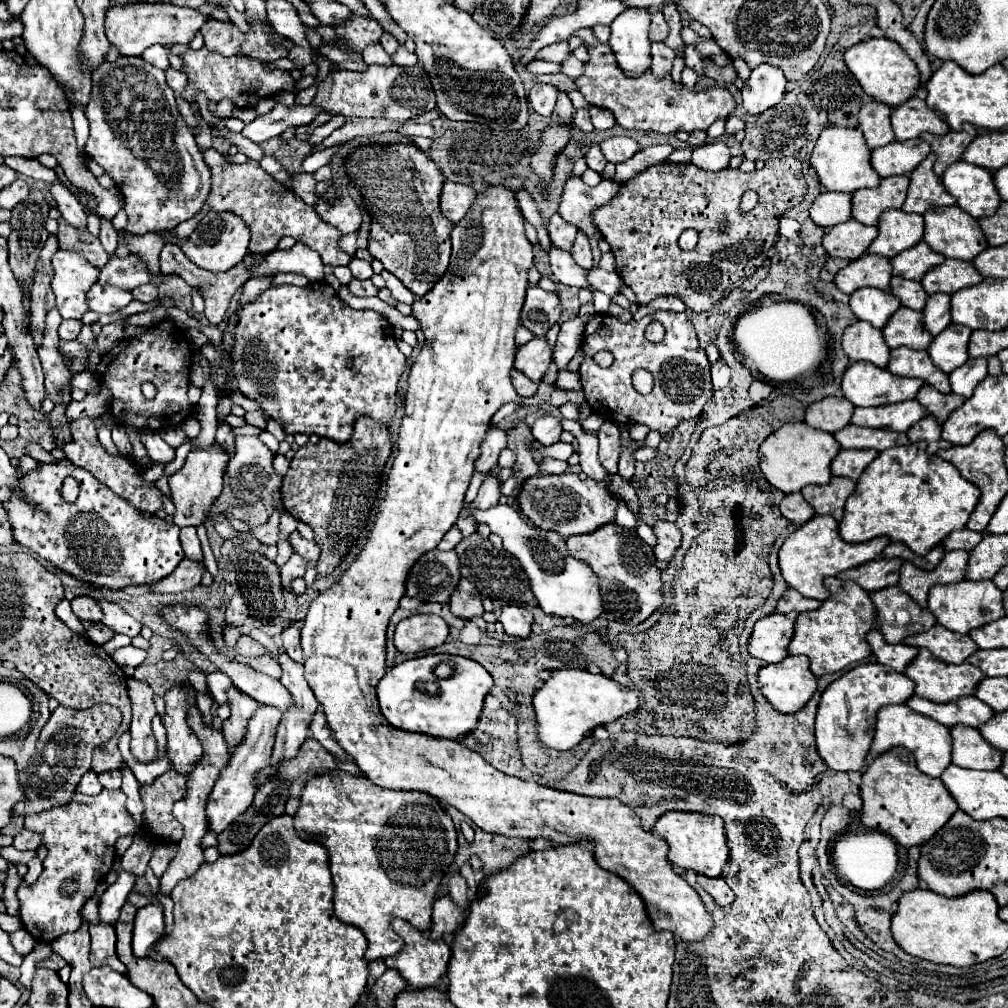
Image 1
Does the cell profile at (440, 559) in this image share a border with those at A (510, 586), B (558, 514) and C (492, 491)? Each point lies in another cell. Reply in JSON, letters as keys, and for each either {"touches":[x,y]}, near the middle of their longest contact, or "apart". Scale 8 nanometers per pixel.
{"A":{"touches":[458,561]},"B":"apart","C":"apart"}

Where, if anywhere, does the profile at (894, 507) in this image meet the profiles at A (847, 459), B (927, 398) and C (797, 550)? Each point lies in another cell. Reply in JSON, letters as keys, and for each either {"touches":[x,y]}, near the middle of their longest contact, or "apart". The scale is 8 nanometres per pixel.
{"A":{"touches":[866,466]},"B":"apart","C":{"touches":[859,542]}}

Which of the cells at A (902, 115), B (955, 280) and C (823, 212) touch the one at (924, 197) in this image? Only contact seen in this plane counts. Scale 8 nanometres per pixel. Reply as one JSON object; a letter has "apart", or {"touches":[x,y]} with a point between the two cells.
{"A":"apart","B":"apart","C":"apart"}

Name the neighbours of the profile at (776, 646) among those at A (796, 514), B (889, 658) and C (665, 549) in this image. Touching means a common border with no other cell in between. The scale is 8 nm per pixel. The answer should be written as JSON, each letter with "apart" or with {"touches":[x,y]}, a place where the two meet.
{"A":"apart","B":"apart","C":"apart"}

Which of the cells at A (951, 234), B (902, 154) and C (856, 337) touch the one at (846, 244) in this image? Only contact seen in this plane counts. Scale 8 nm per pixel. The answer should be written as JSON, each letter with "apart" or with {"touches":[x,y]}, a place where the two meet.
{"A":"apart","B":"apart","C":"apart"}

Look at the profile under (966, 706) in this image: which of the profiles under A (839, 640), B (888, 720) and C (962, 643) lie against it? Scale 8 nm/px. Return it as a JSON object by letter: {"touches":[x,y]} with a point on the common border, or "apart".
{"A":"apart","B":{"touches":[926,716]},"C":"apart"}

